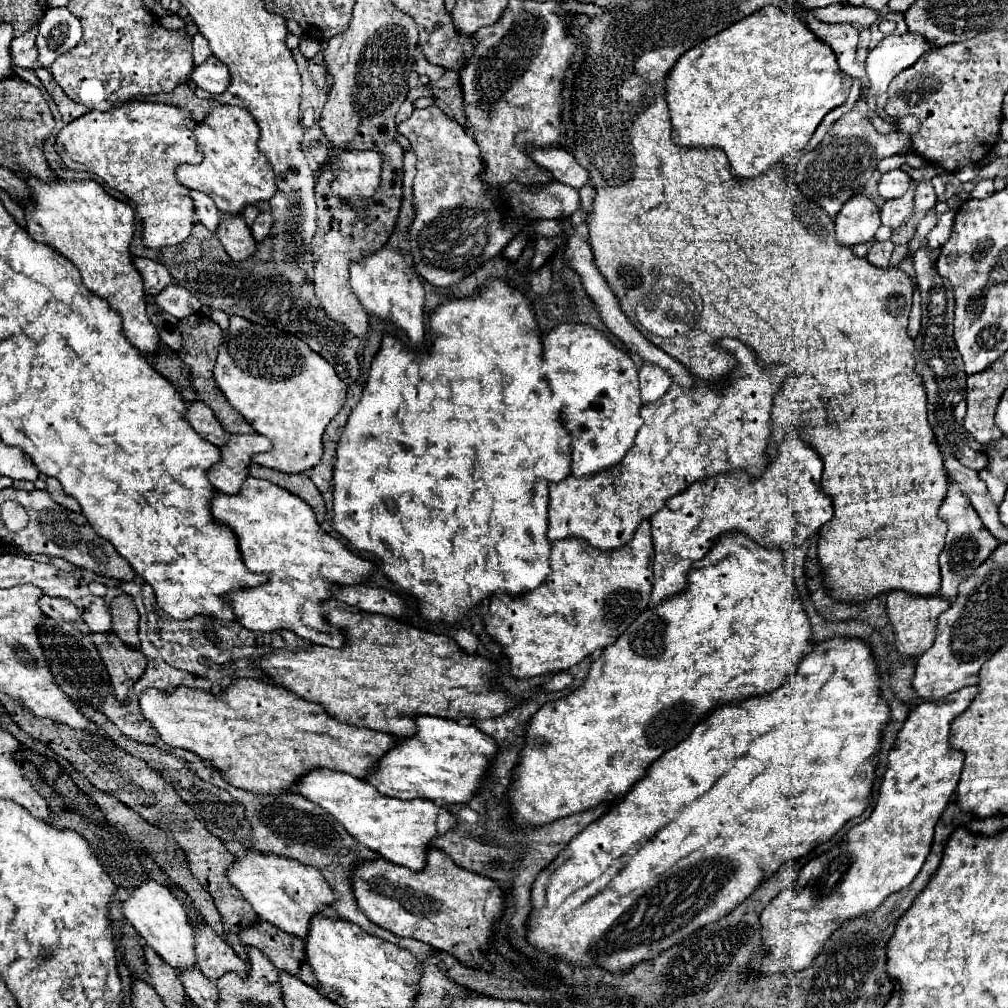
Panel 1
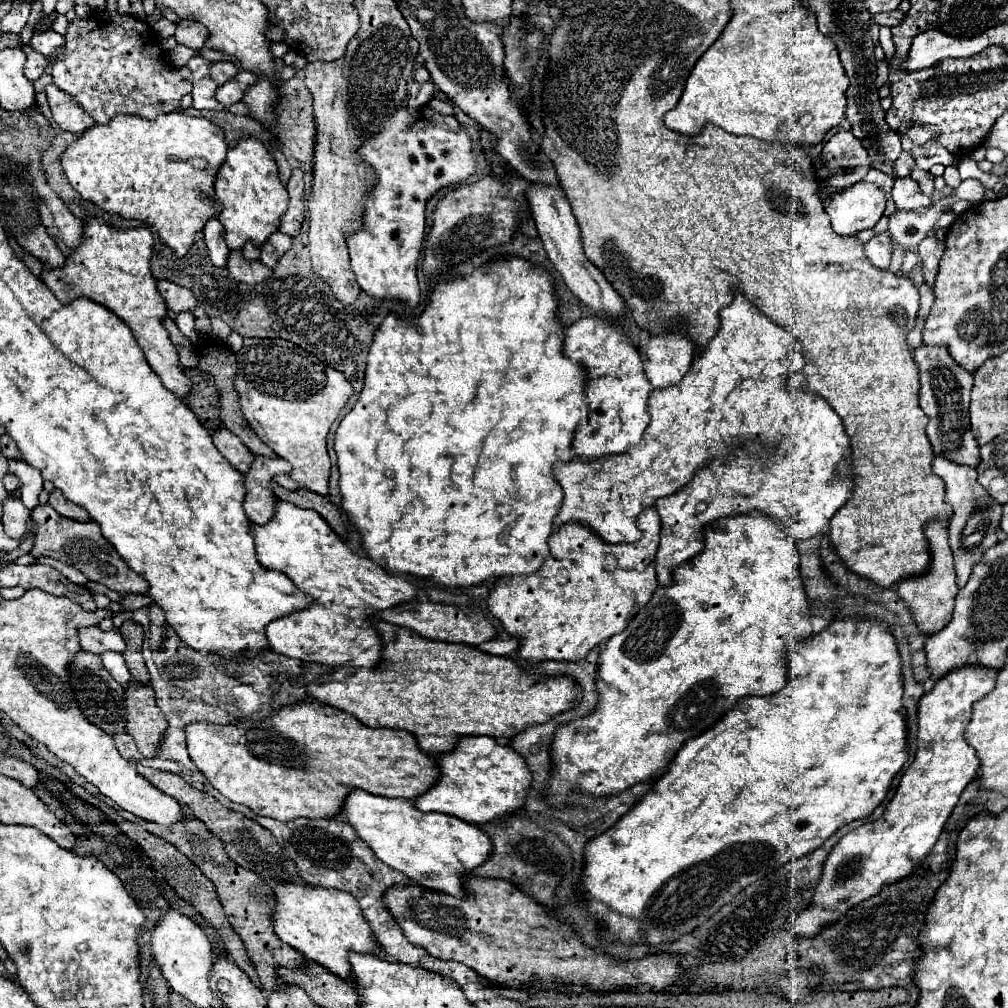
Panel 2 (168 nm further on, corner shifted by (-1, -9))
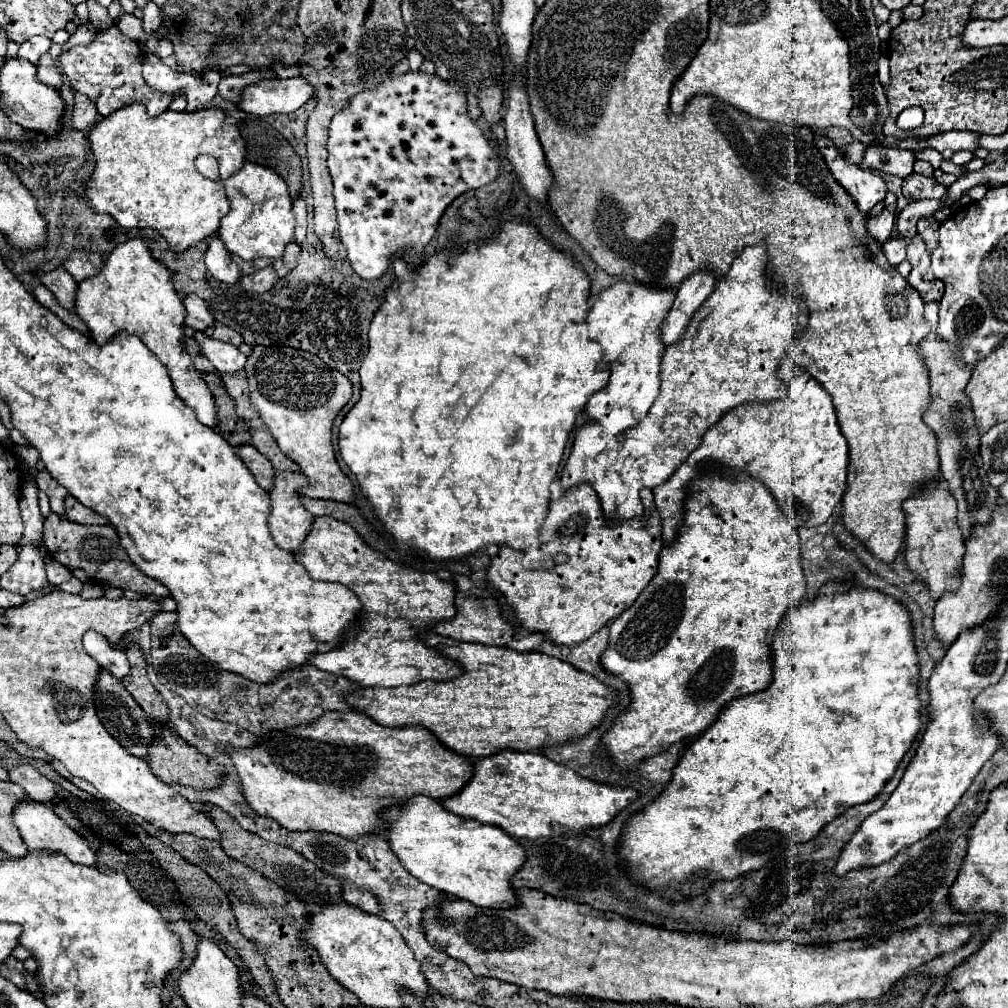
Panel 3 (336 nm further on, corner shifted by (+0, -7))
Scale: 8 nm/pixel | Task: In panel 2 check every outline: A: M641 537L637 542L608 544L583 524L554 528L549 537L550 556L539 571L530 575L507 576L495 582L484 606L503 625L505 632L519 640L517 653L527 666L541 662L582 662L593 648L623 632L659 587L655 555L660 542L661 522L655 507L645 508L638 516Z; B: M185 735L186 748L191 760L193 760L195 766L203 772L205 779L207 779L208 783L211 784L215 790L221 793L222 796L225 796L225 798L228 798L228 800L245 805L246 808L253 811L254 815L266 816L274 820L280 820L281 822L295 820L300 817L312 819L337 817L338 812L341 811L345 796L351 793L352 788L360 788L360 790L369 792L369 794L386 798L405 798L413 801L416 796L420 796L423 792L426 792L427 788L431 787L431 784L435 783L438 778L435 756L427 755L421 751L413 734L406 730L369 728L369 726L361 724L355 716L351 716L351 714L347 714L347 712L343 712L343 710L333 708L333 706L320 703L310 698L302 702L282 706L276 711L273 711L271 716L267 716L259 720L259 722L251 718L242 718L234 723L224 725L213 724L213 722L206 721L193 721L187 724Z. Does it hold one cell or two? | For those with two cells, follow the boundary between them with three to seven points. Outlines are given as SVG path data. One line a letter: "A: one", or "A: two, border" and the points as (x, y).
A: one
B: one

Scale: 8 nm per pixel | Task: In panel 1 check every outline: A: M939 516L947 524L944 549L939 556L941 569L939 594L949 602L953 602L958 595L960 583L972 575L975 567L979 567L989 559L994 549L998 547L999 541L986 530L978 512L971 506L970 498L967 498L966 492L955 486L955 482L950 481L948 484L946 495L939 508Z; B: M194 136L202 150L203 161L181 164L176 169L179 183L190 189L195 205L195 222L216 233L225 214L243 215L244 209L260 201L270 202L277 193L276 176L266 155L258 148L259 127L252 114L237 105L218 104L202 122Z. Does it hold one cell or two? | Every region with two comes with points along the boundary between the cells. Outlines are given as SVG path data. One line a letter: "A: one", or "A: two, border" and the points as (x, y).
A: one
B: two, border (191, 190), (195, 189), (205, 192), (223, 215)

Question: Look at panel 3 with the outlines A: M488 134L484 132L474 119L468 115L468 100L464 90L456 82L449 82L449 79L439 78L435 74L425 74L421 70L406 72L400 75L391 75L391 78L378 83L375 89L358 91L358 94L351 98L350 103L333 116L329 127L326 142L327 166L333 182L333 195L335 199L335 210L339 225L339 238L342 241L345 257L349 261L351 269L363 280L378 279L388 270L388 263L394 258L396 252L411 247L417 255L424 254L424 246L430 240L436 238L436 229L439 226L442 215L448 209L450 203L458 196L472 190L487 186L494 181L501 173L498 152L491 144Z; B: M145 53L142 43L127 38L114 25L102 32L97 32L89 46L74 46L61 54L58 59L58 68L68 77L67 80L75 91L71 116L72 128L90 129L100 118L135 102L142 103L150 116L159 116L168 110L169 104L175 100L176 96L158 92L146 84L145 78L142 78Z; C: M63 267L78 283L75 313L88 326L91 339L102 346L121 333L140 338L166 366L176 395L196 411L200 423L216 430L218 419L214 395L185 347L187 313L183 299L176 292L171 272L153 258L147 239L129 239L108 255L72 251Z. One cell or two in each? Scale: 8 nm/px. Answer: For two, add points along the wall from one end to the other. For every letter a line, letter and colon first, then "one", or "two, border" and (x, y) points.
A: one
B: two, border (75, 92), (78, 91), (85, 94), (95, 104), (100, 117)
C: two, border (107, 255), (96, 275), (87, 277), (78, 283)

